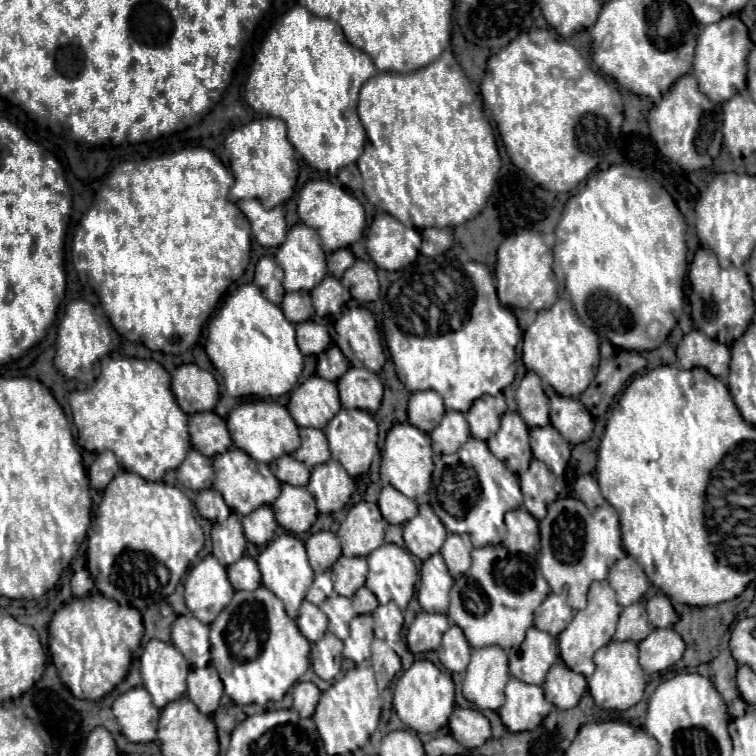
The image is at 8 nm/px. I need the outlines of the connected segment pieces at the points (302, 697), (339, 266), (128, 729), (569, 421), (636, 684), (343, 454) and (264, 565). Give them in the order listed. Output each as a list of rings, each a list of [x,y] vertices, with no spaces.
[[[298,682],[298,684],[294,686],[292,696],[294,696],[294,706],[292,706],[292,708],[294,708],[302,718],[310,718],[310,716],[314,714],[314,708],[316,708],[318,700],[320,700],[320,690],[318,690],[318,686],[312,684],[312,682]]]
[[[342,248],[342,250],[332,252],[332,254],[328,256],[328,272],[330,272],[334,278],[340,278],[354,262],[356,262],[354,254],[352,254],[348,248]]]
[[[136,686],[120,694],[112,704],[112,712],[122,728],[122,734],[130,742],[156,740],[160,710],[152,704],[144,686]]]
[[[548,388],[550,398],[550,422],[570,444],[590,440],[594,430],[594,418],[588,408],[574,398],[564,398]]]
[[[612,640],[610,644],[606,644],[594,654],[594,664],[596,664],[596,672],[588,678],[588,690],[600,708],[628,710],[630,706],[642,700],[647,681],[646,674],[638,664],[638,646],[634,642]]]
[[[342,408],[338,412],[338,416],[334,416],[334,420],[330,420],[324,434],[328,438],[332,458],[338,460],[346,468],[346,472],[350,472],[350,476],[360,476],[360,474],[368,472],[372,458],[378,452],[378,446],[376,446],[378,444],[378,424],[368,412]]]
[[[282,534],[278,538],[274,538],[264,552],[258,556],[258,566],[262,572],[262,584],[272,590],[282,602],[284,602],[284,610],[290,618],[298,618],[298,608],[300,602],[304,600],[312,580],[314,580],[314,572],[308,564],[308,556],[306,556],[306,548],[304,542],[298,540],[292,534]]]

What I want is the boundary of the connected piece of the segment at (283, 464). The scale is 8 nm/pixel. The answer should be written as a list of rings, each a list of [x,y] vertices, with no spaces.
[[[282,456],[282,458],[274,460],[270,464],[270,468],[280,482],[286,482],[292,486],[306,486],[308,484],[310,468],[306,468],[306,464],[294,460],[292,456]]]

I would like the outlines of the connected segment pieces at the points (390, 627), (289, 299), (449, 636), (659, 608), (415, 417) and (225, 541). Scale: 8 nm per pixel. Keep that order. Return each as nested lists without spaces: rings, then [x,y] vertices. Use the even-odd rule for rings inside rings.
[[[396,604],[380,606],[380,608],[374,612],[374,620],[384,628],[388,640],[396,640],[396,638],[400,636],[400,630],[402,630],[402,624],[404,624],[404,616],[402,616],[402,612],[396,608]]]
[[[286,292],[282,300],[282,312],[286,312],[286,318],[292,324],[310,320],[314,316],[310,294],[308,292]]]
[[[450,626],[444,632],[442,646],[438,648],[438,658],[442,666],[450,672],[464,672],[470,662],[470,644],[460,626]]]
[[[656,594],[648,600],[646,604],[648,608],[648,618],[650,622],[654,624],[654,628],[668,628],[668,626],[674,626],[678,622],[678,612],[674,610],[672,602],[668,596],[664,594]]]
[[[412,392],[408,402],[408,422],[424,432],[432,432],[444,416],[444,400],[438,392]]]
[[[230,514],[226,522],[216,522],[212,526],[212,554],[218,558],[222,566],[234,564],[234,560],[240,560],[246,550],[246,538],[242,524],[236,514]]]

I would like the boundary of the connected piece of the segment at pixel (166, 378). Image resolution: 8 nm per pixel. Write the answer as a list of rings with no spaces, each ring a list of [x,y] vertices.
[[[102,358],[100,376],[86,390],[76,390],[68,398],[78,428],[78,442],[88,452],[110,450],[118,456],[124,470],[142,476],[148,482],[158,482],[168,470],[176,470],[190,450],[190,434],[186,428],[186,414],[178,408],[170,390],[170,374],[154,360],[140,358]]]

